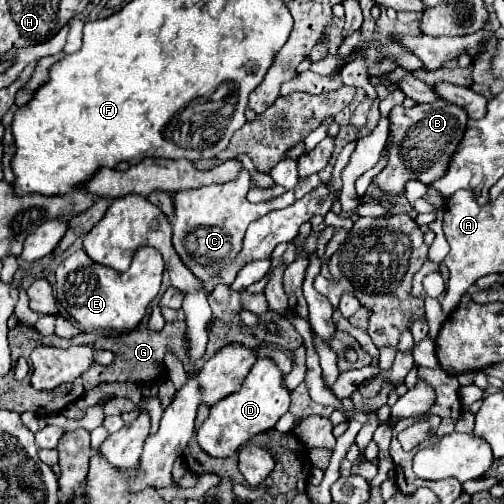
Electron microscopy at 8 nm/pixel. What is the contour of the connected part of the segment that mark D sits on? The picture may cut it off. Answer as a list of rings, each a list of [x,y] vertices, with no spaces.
[[[258,359],[246,375],[242,389],[210,407],[208,419],[196,429],[196,441],[210,457],[230,457],[248,439],[272,429],[288,407],[290,391],[282,387],[282,371],[270,359]]]

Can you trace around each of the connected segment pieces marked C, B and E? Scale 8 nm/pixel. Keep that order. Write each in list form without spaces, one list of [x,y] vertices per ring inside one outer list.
[[[246,169],[240,171],[236,181],[230,183],[222,183],[222,185],[208,185],[208,187],[200,187],[200,189],[186,189],[186,191],[178,191],[174,193],[172,201],[174,201],[174,221],[172,221],[172,245],[176,249],[176,253],[180,255],[182,263],[198,277],[198,279],[208,279],[210,275],[216,275],[222,269],[222,263],[230,263],[230,259],[236,259],[238,251],[240,251],[240,243],[242,243],[242,235],[246,233],[246,227],[254,221],[264,217],[266,213],[274,211],[274,209],[284,209],[290,203],[294,203],[294,191],[286,191],[284,197],[274,197],[270,201],[262,201],[262,203],[248,203],[246,193],[250,187],[250,175]]]
[[[438,99],[434,103],[420,103],[412,109],[396,105],[390,111],[392,143],[388,153],[388,165],[374,179],[374,183],[380,187],[382,193],[398,195],[404,193],[404,183],[410,179],[418,179],[422,183],[432,183],[434,179],[438,179],[446,171],[450,155],[454,155],[454,149],[462,141],[466,121],[468,113],[454,103],[446,103],[444,99]]]
[[[152,247],[138,249],[134,253],[130,269],[124,273],[94,263],[82,249],[78,249],[70,257],[66,257],[56,269],[54,295],[58,303],[66,309],[68,317],[86,329],[132,331],[142,321],[146,307],[158,295],[162,273],[164,273],[164,259],[160,251],[154,251]]]

